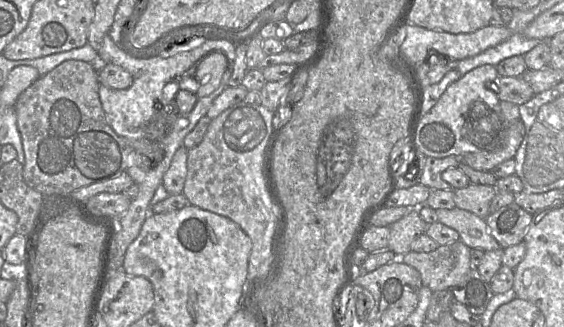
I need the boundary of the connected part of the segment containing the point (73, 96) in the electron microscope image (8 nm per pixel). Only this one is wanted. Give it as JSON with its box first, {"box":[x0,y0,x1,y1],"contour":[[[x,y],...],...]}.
{"box":[17,60,159,197],"contour":[[[66,60],[45,76],[40,76],[17,99],[17,127],[24,151],[23,178],[29,187],[44,197],[69,196],[82,187],[120,176],[128,169],[130,147],[135,165],[143,170],[154,169],[154,151],[159,146],[149,140],[132,141],[119,136],[107,122],[99,98],[99,87],[99,72],[91,63]]]}

